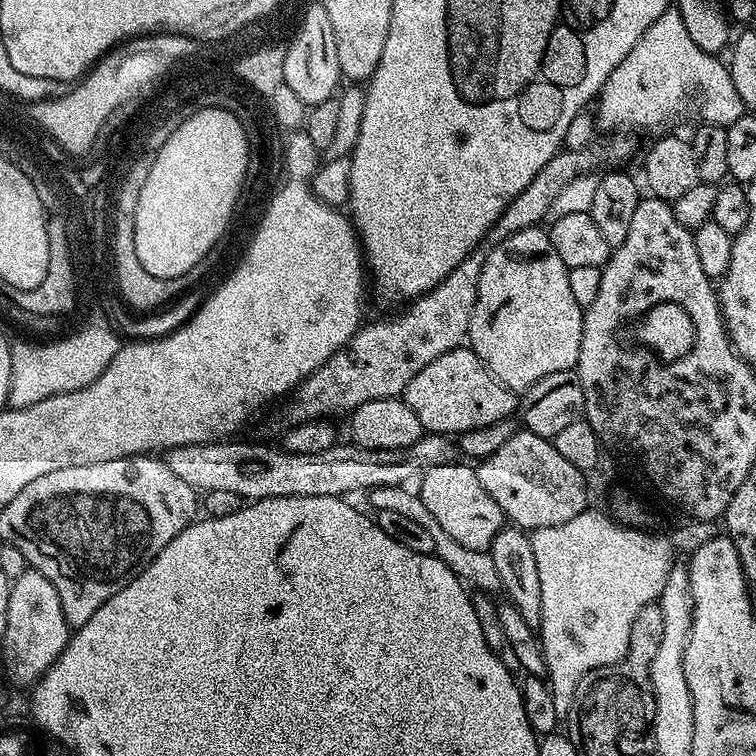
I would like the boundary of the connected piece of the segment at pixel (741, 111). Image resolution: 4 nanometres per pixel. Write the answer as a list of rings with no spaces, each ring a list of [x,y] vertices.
[[[670,7],[646,34],[642,34],[642,38],[638,38],[634,50],[614,66],[599,90],[596,116],[602,123],[612,124],[608,126],[660,128],[667,120],[697,104],[707,123],[733,124],[745,115],[746,109],[738,98],[738,90],[734,90],[729,65],[718,59],[713,53],[699,48],[690,38],[678,8]]]

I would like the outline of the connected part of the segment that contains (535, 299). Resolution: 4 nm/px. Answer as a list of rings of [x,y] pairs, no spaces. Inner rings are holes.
[[[540,226],[523,228],[514,234],[510,234],[510,238],[506,238],[491,250],[493,252],[491,253],[489,251],[484,258],[482,274],[478,278],[478,286],[476,287],[474,314],[470,314],[467,343],[470,345],[472,351],[478,354],[480,361],[496,375],[497,380],[501,380],[505,386],[513,390],[529,388],[534,382],[546,378],[546,374],[558,374],[559,372],[567,372],[575,369],[576,363],[578,362],[578,350],[582,346],[584,309],[578,306],[578,302],[574,302],[574,294],[570,290],[570,278],[568,277],[569,268],[562,262],[562,258],[558,258],[558,250],[554,250],[552,240],[548,237],[547,231]]]

